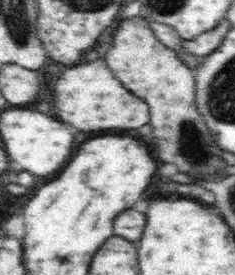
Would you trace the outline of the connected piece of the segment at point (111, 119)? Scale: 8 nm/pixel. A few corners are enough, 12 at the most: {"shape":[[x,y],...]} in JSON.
{"shape":[[95,61],[55,82],[55,114],[83,132],[147,124],[146,101]]}

